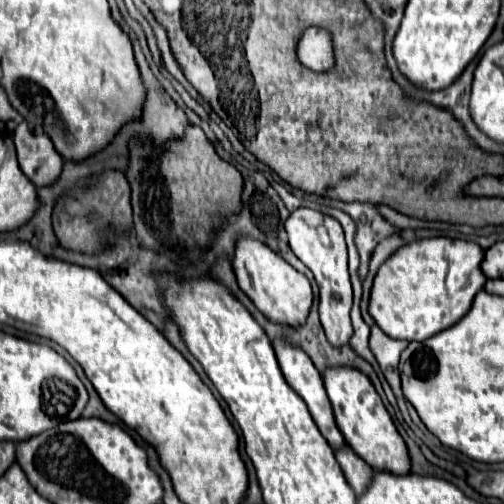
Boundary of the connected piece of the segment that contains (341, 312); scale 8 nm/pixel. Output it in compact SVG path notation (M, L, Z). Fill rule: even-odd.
M299 208L287 218L285 230L289 234L291 250L313 272L315 282L319 286L319 316L321 316L321 324L325 328L327 340L335 348L349 344L349 340L353 336L353 326L351 326L351 318L349 318L349 310L351 310L351 302L353 302L353 290L351 290L349 272L347 272L347 246L345 246L341 224L335 218L331 218L331 216L327 216L319 210ZM319 226L323 226L327 230L329 246L325 246L319 240L319 234L317 234Z

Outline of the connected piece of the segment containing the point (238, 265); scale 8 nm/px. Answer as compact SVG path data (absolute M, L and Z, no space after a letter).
M241 238L235 248L233 270L239 282L239 288L251 298L259 312L273 324L301 328L309 316L313 294L309 280L299 274L291 264L283 262L273 250L261 246L261 242L251 242L251 238Z

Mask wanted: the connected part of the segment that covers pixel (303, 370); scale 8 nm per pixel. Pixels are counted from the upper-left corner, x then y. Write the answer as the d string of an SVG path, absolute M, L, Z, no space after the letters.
M275 340L273 342L275 346L275 354L277 354L277 360L279 360L279 366L281 366L281 372L287 380L287 384L305 400L305 404L309 406L309 412L317 424L317 428L321 430L323 438L333 446L333 450L339 450L343 448L347 442L343 438L343 434L339 432L337 424L335 424L335 418L333 418L333 410L331 410L331 402L327 398L327 392L325 392L325 386L323 386L323 378L319 374L319 370L315 370L311 358L307 358L307 354L303 354L299 348L295 346L289 346L289 342L285 340Z

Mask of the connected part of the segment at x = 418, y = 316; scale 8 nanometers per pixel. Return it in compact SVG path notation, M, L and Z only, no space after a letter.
M445 236L409 242L381 264L371 288L369 314L395 340L423 342L459 322L487 280L481 272L483 250L475 242Z

